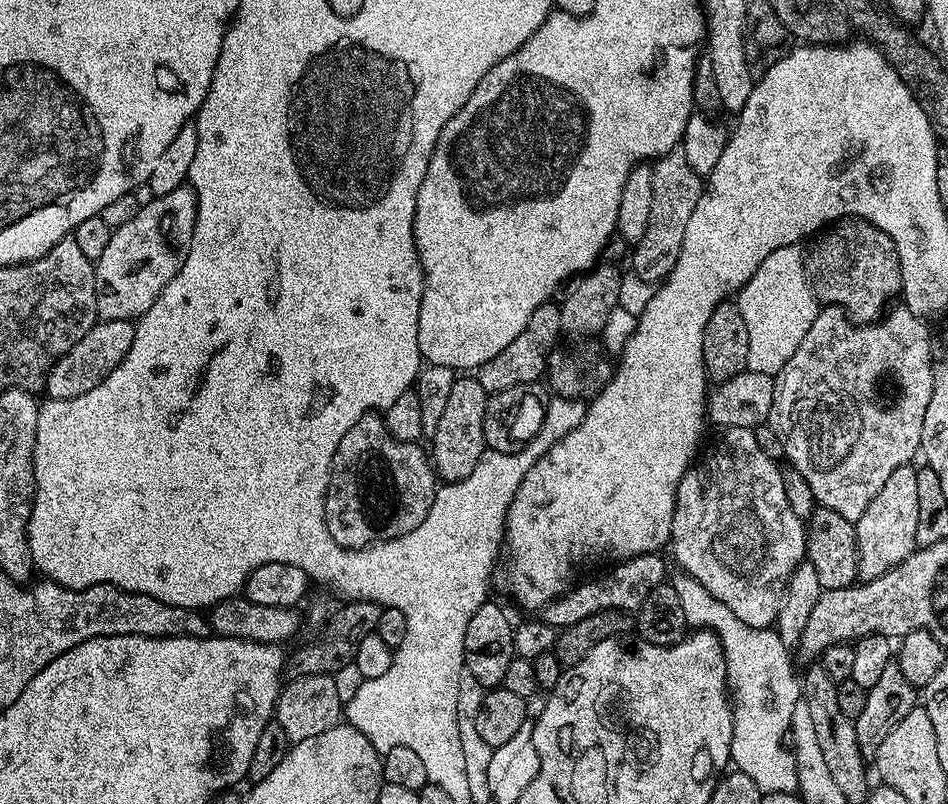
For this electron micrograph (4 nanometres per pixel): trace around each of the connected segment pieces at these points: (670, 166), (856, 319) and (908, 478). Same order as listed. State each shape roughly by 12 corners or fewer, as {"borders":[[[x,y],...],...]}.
{"borders":[[[680,150],[651,165],[650,226],[630,272],[656,286],[674,270],[702,178]],[[845,218],[807,245],[817,301],[875,324],[900,296],[894,242]],[[903,464],[854,521],[858,577],[916,551],[918,474]]]}

